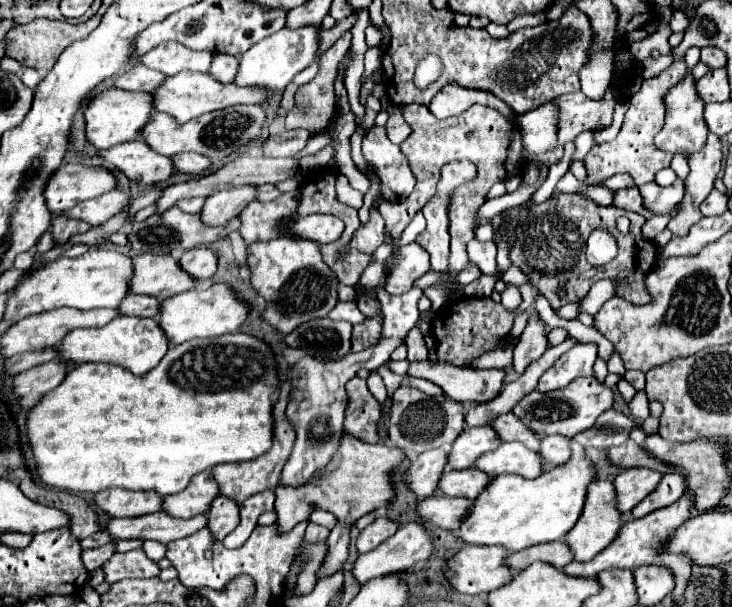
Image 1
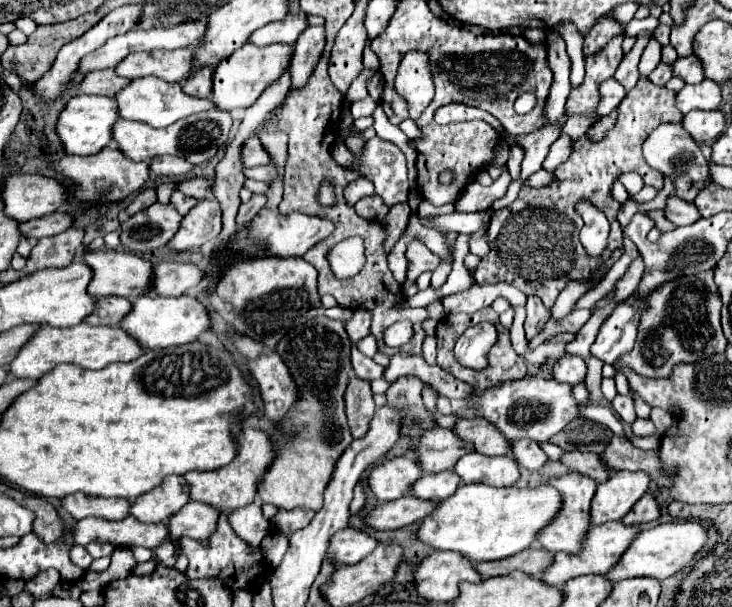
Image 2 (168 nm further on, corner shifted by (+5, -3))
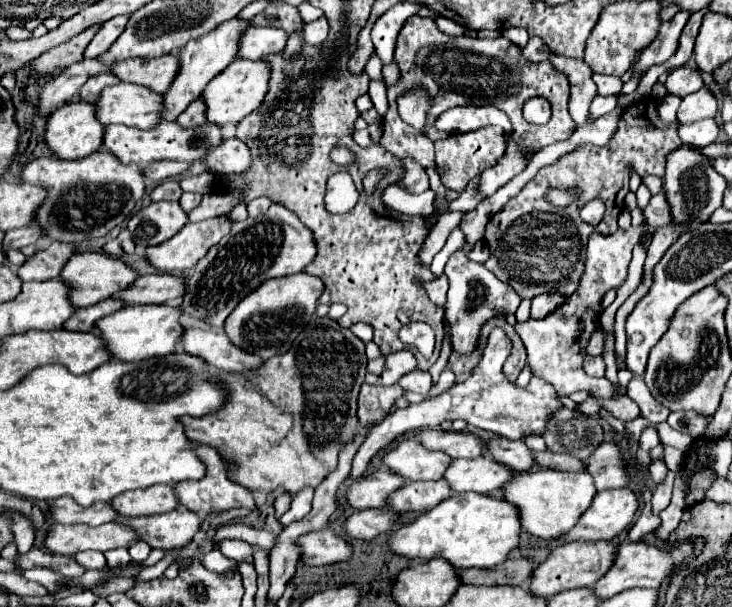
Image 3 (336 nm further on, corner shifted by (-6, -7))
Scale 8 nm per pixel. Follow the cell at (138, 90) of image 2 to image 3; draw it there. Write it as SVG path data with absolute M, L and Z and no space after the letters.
M119 82L101 92L97 118L109 124L125 124L151 130L163 122L163 94L155 94L139 84Z

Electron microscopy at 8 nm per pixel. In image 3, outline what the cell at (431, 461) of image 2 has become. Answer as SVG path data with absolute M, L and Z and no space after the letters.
M407 438L395 450L383 456L383 464L407 480L439 480L453 460L439 450L419 446L419 440Z

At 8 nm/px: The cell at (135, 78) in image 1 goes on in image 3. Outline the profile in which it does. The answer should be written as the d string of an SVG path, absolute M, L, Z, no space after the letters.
M111 72L99 74L99 76L95 76L95 78L89 78L89 80L83 84L79 96L81 96L81 100L85 100L85 102L95 102L95 98L99 98L99 92L101 92L103 88L115 86L117 82L119 82L119 78L115 78L115 74L111 74Z

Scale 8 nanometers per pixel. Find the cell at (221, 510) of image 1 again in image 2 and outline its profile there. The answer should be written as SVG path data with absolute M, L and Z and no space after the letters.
M188 502L178 510L174 516L166 520L168 536L170 538L194 538L194 540L208 540L208 534L216 530L216 520L218 520L218 510L210 508L200 502Z

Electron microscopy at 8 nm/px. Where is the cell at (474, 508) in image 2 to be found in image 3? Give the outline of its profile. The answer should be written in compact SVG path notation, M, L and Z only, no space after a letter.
M463 492L421 514L415 522L401 526L391 536L391 550L407 558L445 558L455 568L491 568L505 562L511 550L521 544L519 508L507 500Z

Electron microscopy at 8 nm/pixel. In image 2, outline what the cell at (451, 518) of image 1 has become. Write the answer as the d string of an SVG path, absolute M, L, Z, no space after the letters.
M402 496L400 500L384 502L366 514L364 524L374 530L396 530L408 526L412 522L420 522L428 510L432 510L432 502L418 500L414 496Z

